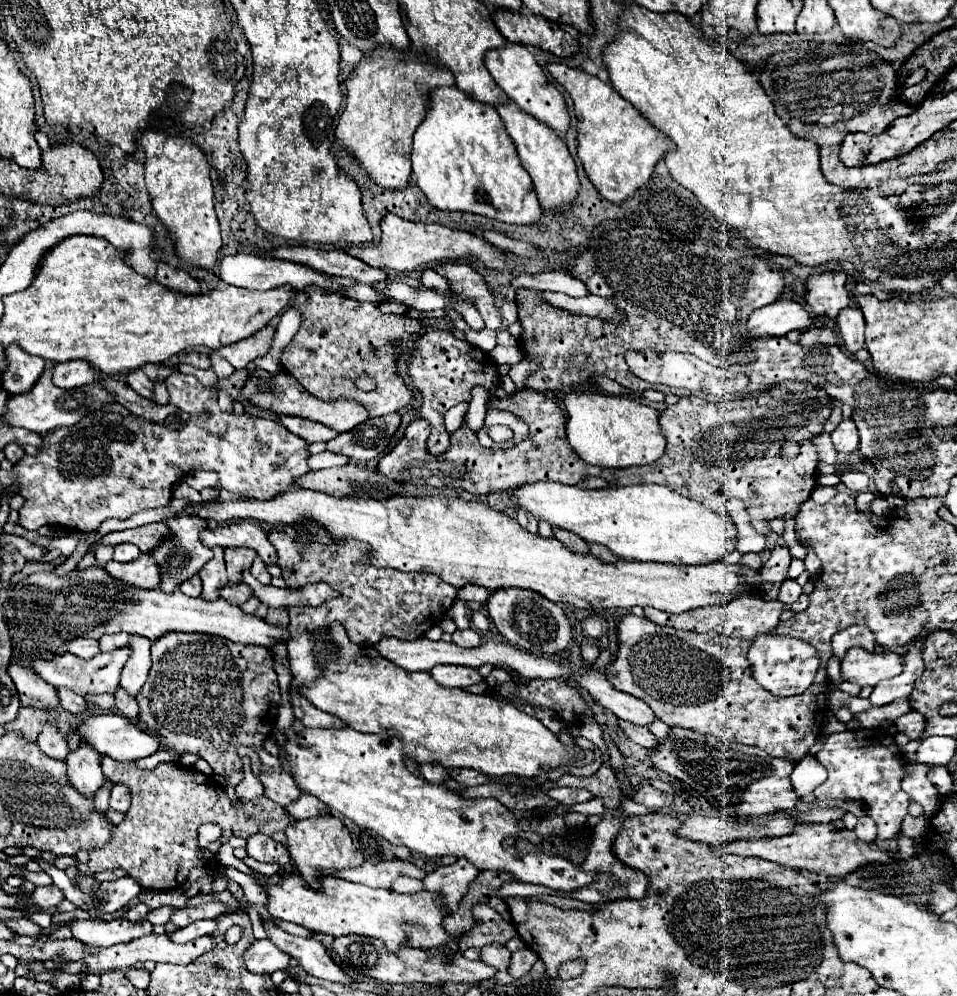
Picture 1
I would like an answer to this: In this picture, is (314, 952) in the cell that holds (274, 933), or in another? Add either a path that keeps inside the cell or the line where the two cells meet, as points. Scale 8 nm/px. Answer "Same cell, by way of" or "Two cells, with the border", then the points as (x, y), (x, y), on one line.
Same cell, by way of (298, 952)

